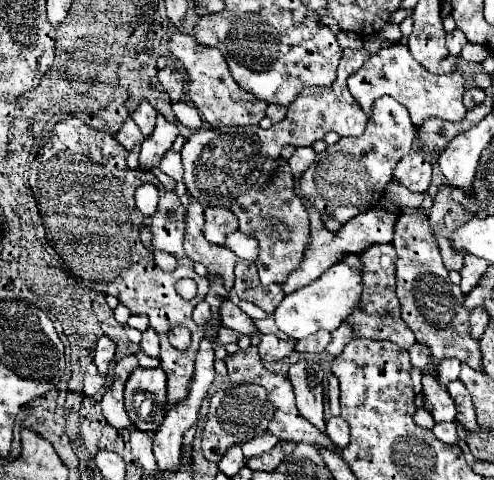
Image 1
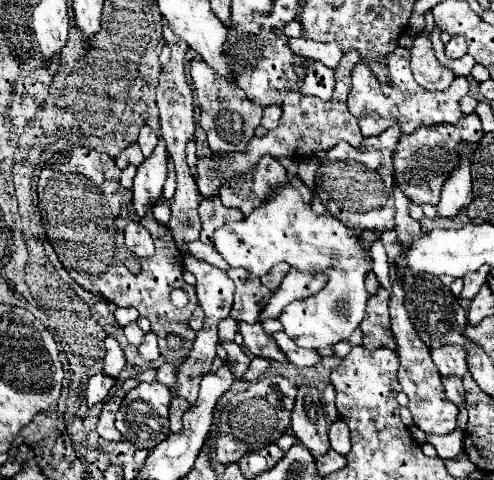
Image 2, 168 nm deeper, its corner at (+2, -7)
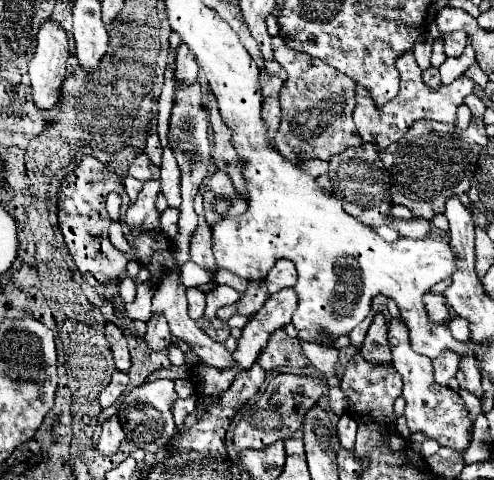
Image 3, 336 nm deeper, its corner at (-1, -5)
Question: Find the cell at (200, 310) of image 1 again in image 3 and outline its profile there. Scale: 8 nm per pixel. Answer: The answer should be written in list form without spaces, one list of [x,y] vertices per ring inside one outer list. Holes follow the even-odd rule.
[[[188,288],[188,314],[192,320],[200,320],[204,316],[204,292],[198,288]]]

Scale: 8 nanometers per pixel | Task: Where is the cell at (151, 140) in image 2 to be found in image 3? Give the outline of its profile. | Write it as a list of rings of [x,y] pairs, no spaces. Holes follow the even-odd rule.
[[[150,134],[150,136],[148,136],[144,152],[146,152],[146,156],[148,156],[156,166],[160,166],[160,160],[162,160],[162,148],[160,148],[158,134]]]

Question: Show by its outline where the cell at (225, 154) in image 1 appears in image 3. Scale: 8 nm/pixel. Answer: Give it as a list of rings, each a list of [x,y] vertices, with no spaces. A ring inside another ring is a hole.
[[[290,48],[274,50],[274,58],[288,72],[288,80],[280,90],[282,122],[274,138],[274,144],[284,158],[290,162],[306,162],[318,154],[320,160],[330,160],[344,148],[362,144],[352,122],[354,82],[346,74],[328,66],[320,58]],[[314,138],[318,140],[318,148],[314,148]]]

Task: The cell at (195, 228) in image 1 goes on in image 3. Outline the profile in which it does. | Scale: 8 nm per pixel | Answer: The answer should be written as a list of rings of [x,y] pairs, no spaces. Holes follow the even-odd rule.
[[[182,42],[176,50],[176,70],[174,70],[174,82],[176,88],[180,90],[180,86],[190,86],[196,82],[196,72],[198,72],[198,62],[194,58],[194,54],[188,50],[188,46]]]

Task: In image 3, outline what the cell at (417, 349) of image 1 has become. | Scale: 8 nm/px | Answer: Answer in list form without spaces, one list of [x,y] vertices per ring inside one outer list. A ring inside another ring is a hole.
[[[400,318],[390,320],[388,338],[390,338],[390,348],[392,348],[392,364],[398,370],[398,374],[402,376],[402,382],[404,382],[402,396],[406,400],[404,414],[406,414],[406,420],[408,420],[408,428],[412,432],[428,434],[440,446],[448,446],[448,448],[454,448],[454,450],[466,450],[468,444],[470,444],[472,424],[468,420],[468,412],[464,408],[464,402],[458,396],[458,392],[450,390],[448,386],[440,386],[438,382],[434,382],[432,360],[412,350],[408,332],[410,330],[406,330],[406,322],[402,322]]]

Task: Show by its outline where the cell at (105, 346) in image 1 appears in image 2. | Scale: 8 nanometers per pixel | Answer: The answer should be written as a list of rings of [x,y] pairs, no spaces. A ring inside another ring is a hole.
[[[113,336],[105,338],[105,350],[107,350],[105,360],[103,360],[105,362],[105,374],[117,378],[121,374],[121,370],[125,368],[125,354]]]

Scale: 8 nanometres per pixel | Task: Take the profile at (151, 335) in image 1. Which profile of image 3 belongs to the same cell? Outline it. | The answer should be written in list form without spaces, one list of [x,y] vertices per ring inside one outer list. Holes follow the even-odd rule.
[[[156,314],[156,316],[150,318],[148,332],[146,332],[144,340],[146,340],[150,350],[164,350],[172,342],[168,322],[166,322],[166,318],[162,318],[162,314]]]

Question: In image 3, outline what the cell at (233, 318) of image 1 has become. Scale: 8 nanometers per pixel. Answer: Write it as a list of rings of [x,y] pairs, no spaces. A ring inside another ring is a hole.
[[[278,328],[270,334],[268,344],[264,346],[264,350],[258,356],[258,364],[264,370],[272,370],[278,366],[300,366],[300,368],[310,366],[308,358],[302,354],[300,340],[286,336],[286,332],[282,328]]]

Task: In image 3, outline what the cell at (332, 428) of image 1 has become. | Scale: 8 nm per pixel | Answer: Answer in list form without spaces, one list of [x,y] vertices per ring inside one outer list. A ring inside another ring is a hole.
[[[348,414],[340,416],[340,420],[338,420],[338,440],[340,440],[340,446],[342,448],[346,448],[346,450],[352,450],[354,448],[356,422]]]

